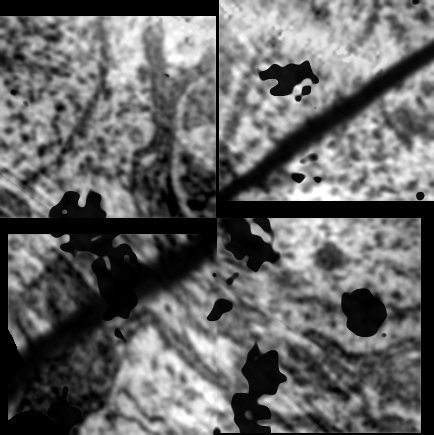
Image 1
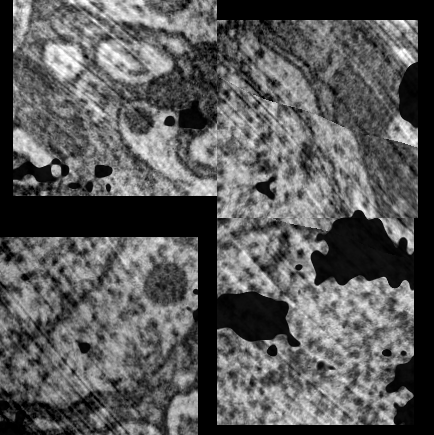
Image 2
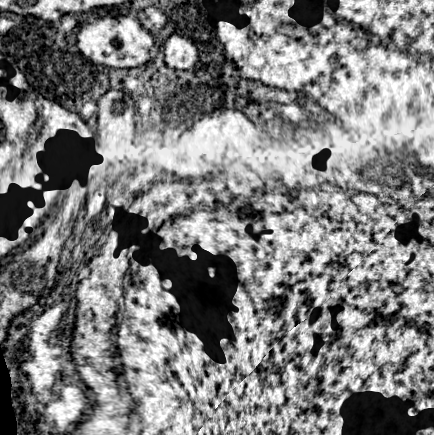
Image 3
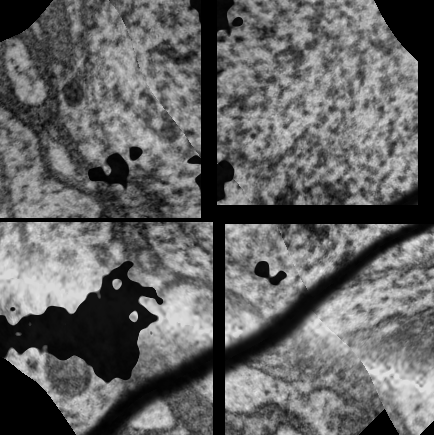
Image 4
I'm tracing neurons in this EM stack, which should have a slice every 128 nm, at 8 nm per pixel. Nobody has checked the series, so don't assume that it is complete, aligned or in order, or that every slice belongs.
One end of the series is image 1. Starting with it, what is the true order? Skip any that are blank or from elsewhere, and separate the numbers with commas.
1, 3, 2, 4

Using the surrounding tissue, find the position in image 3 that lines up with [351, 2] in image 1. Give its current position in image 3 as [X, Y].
[431, 291]

